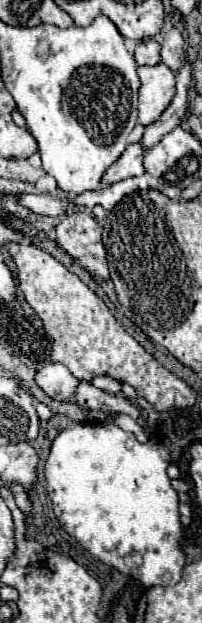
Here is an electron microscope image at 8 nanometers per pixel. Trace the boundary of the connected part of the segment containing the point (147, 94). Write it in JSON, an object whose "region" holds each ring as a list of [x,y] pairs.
{"region":[[[165,63],[139,67],[137,73],[141,79],[139,123],[149,125],[169,107],[175,95],[175,73]]]}

